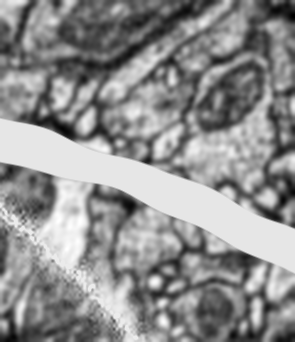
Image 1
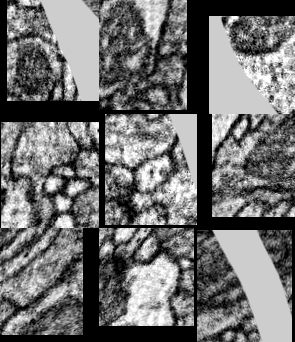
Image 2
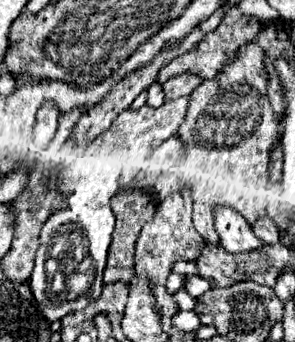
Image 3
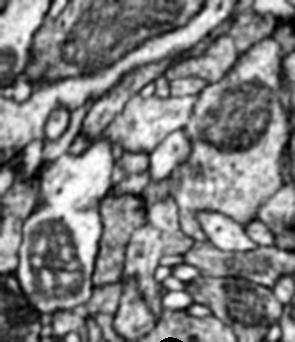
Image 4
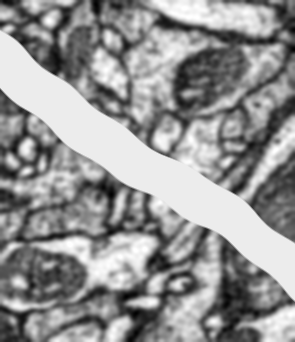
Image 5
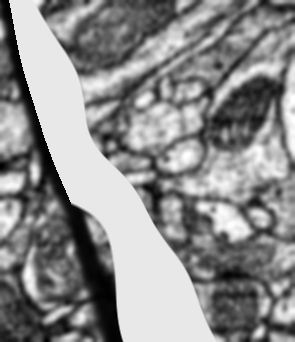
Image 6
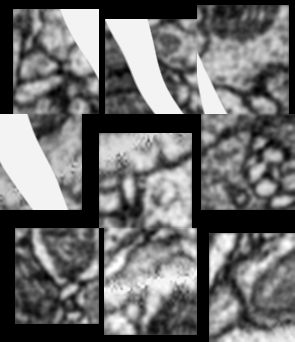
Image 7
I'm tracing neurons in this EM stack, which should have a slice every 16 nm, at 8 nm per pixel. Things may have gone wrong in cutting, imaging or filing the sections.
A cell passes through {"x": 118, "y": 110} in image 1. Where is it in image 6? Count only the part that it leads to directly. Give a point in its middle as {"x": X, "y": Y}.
{"x": 155, "y": 129}

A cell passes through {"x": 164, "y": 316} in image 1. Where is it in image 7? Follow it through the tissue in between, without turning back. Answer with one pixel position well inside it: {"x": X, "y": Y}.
{"x": 266, "y": 188}

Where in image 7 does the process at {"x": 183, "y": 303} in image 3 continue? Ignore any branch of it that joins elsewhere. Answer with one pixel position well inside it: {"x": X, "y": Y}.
{"x": 260, "y": 171}

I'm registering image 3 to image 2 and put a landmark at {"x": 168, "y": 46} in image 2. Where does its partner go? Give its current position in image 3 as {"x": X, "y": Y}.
{"x": 112, "y": 272}

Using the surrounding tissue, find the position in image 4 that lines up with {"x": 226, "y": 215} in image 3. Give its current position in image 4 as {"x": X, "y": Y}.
{"x": 215, "y": 221}

